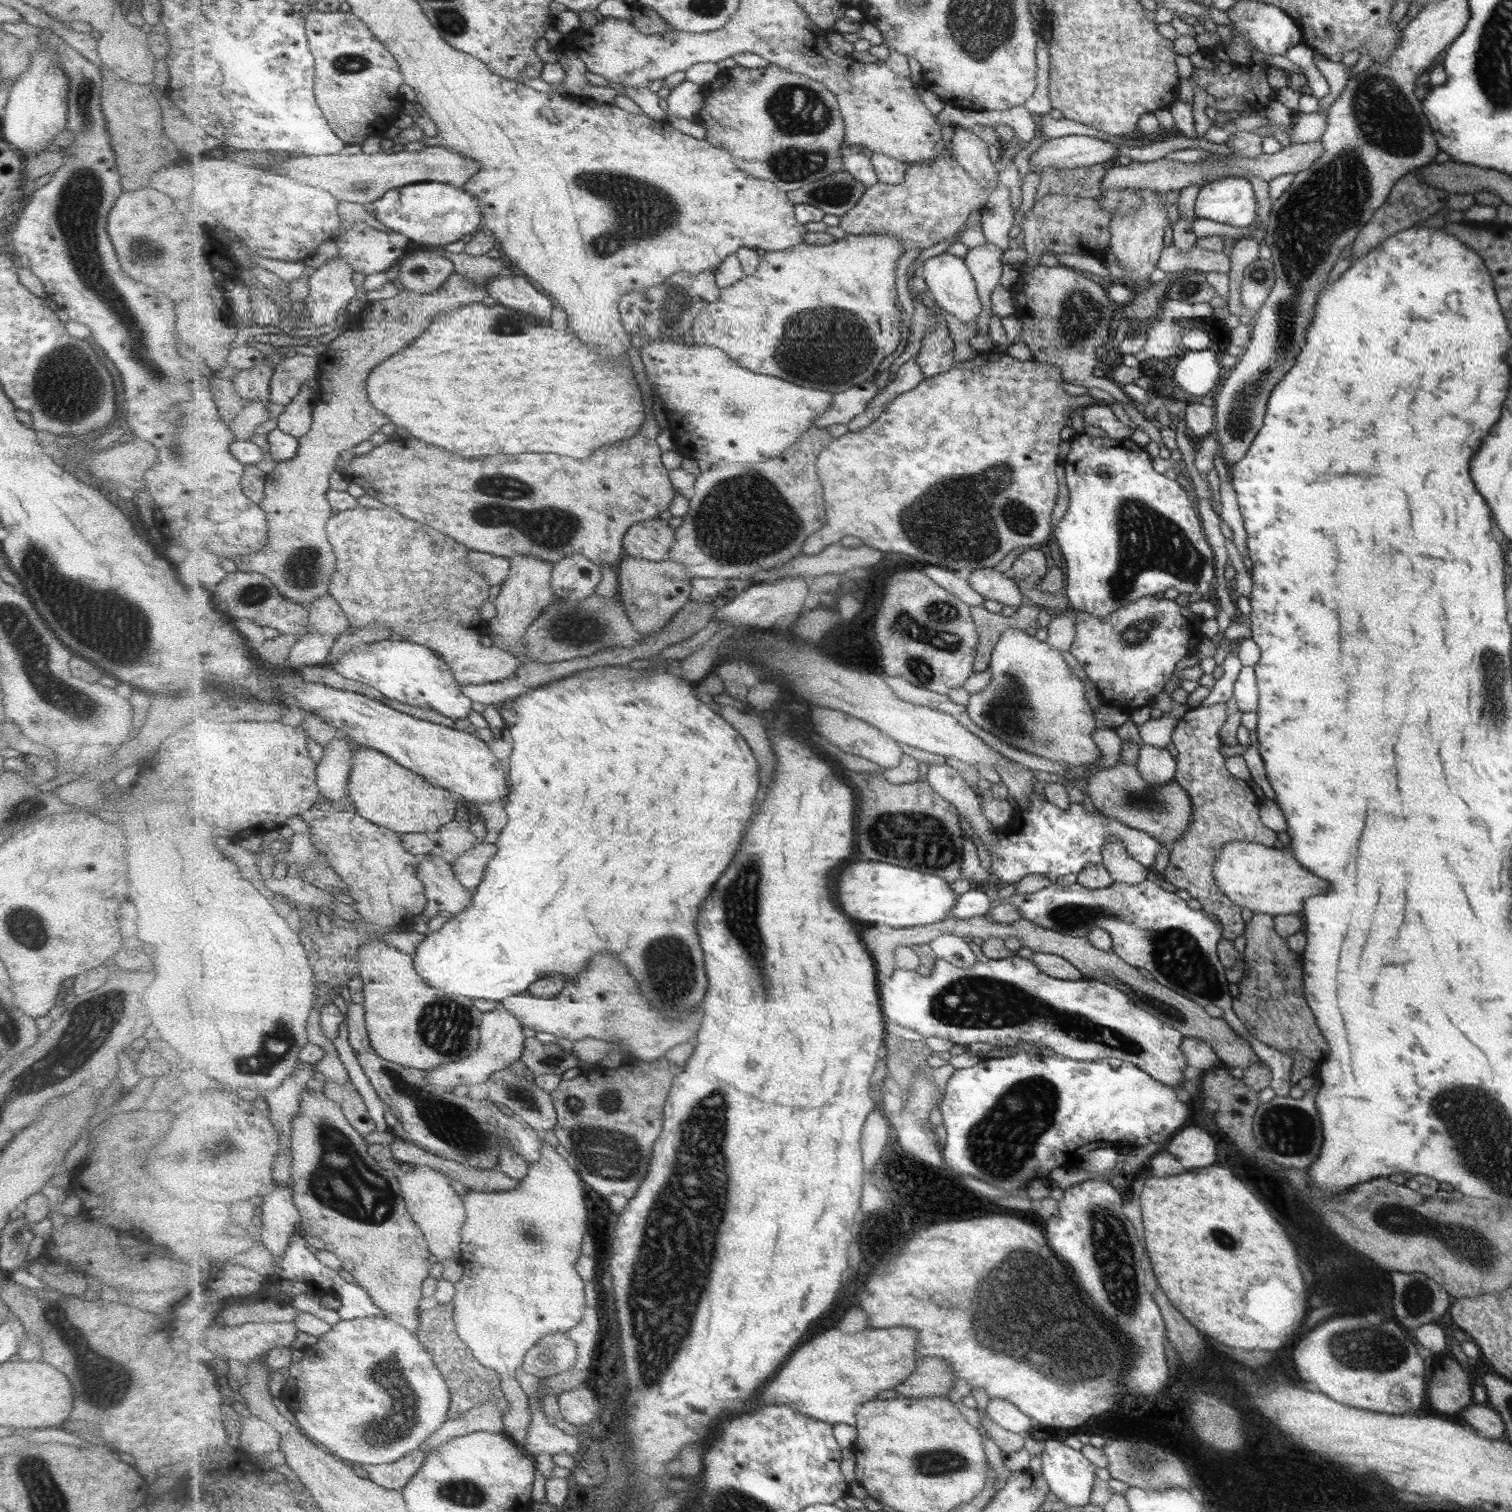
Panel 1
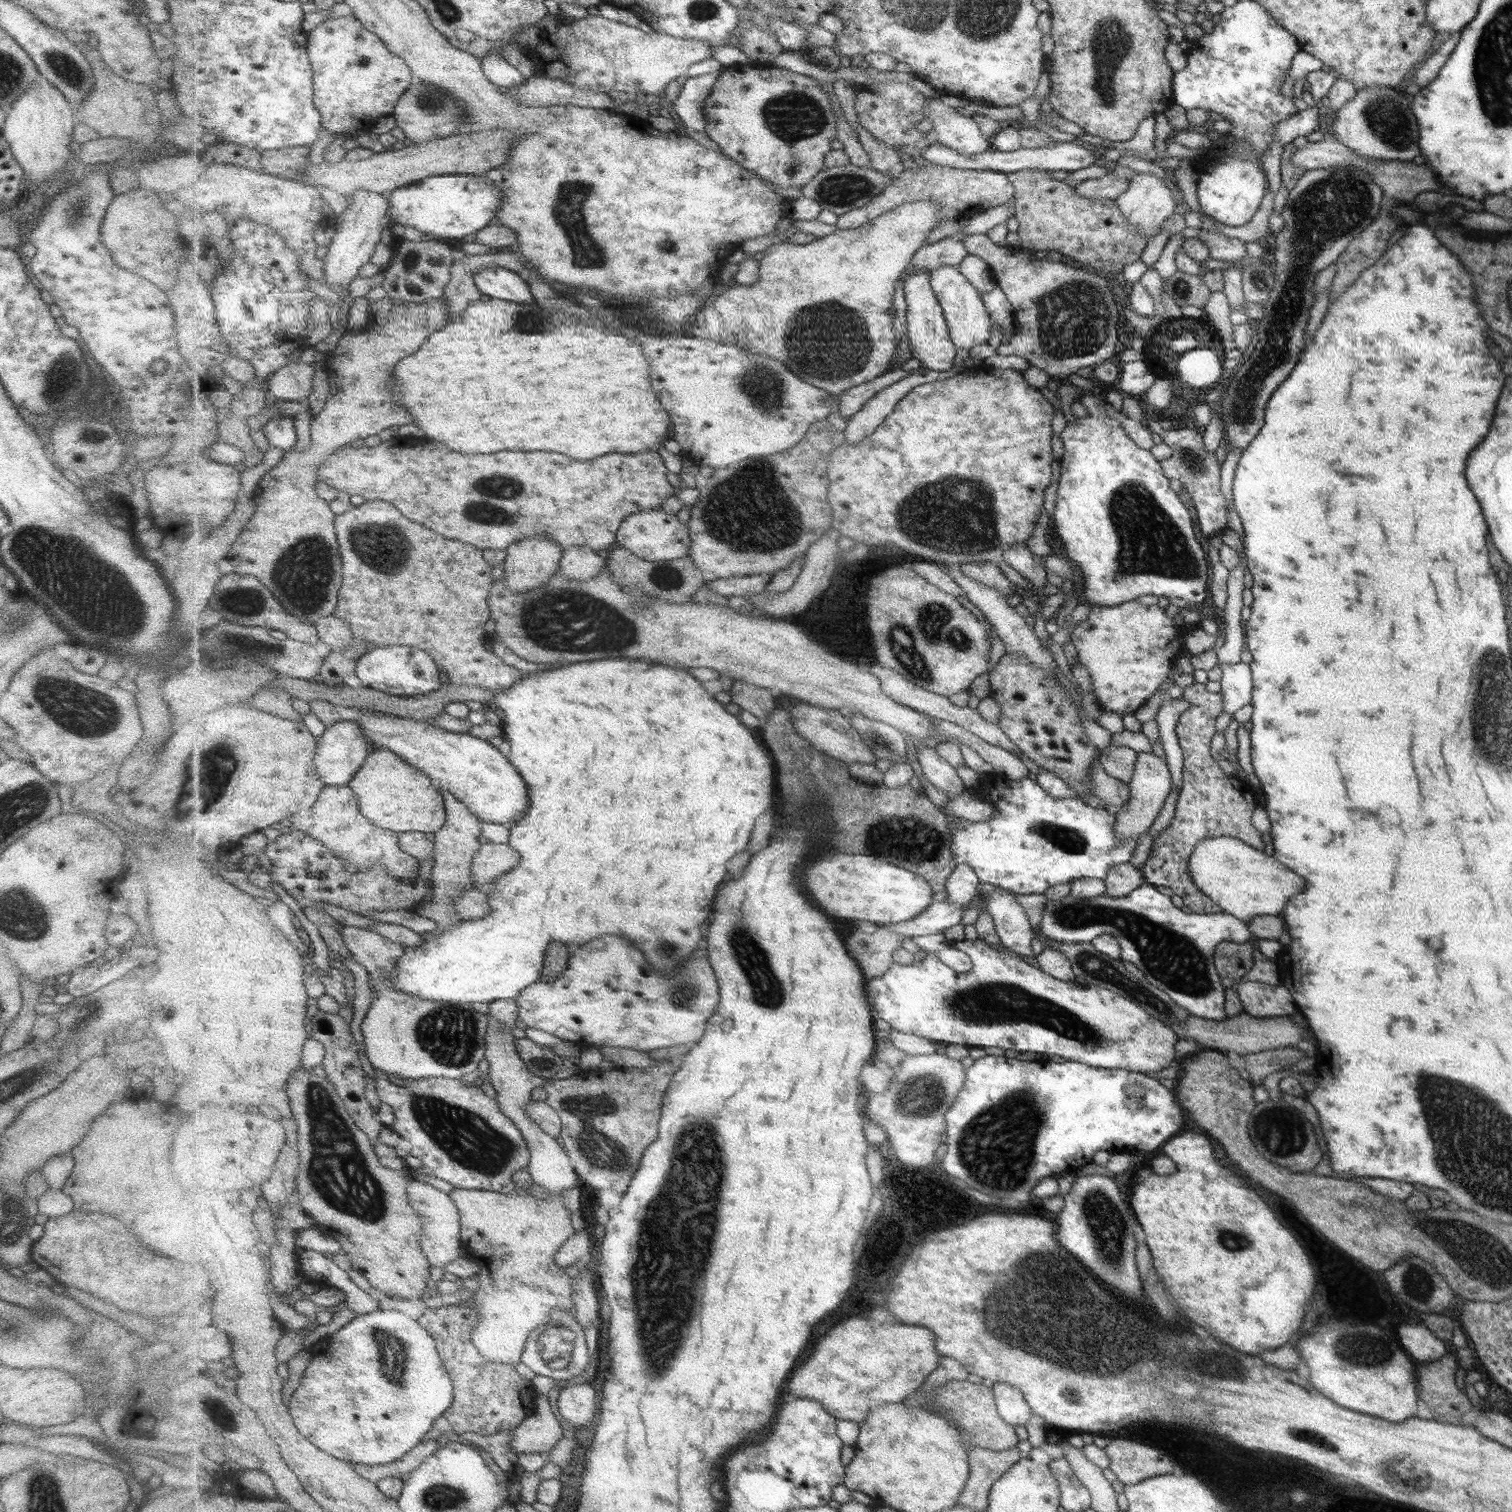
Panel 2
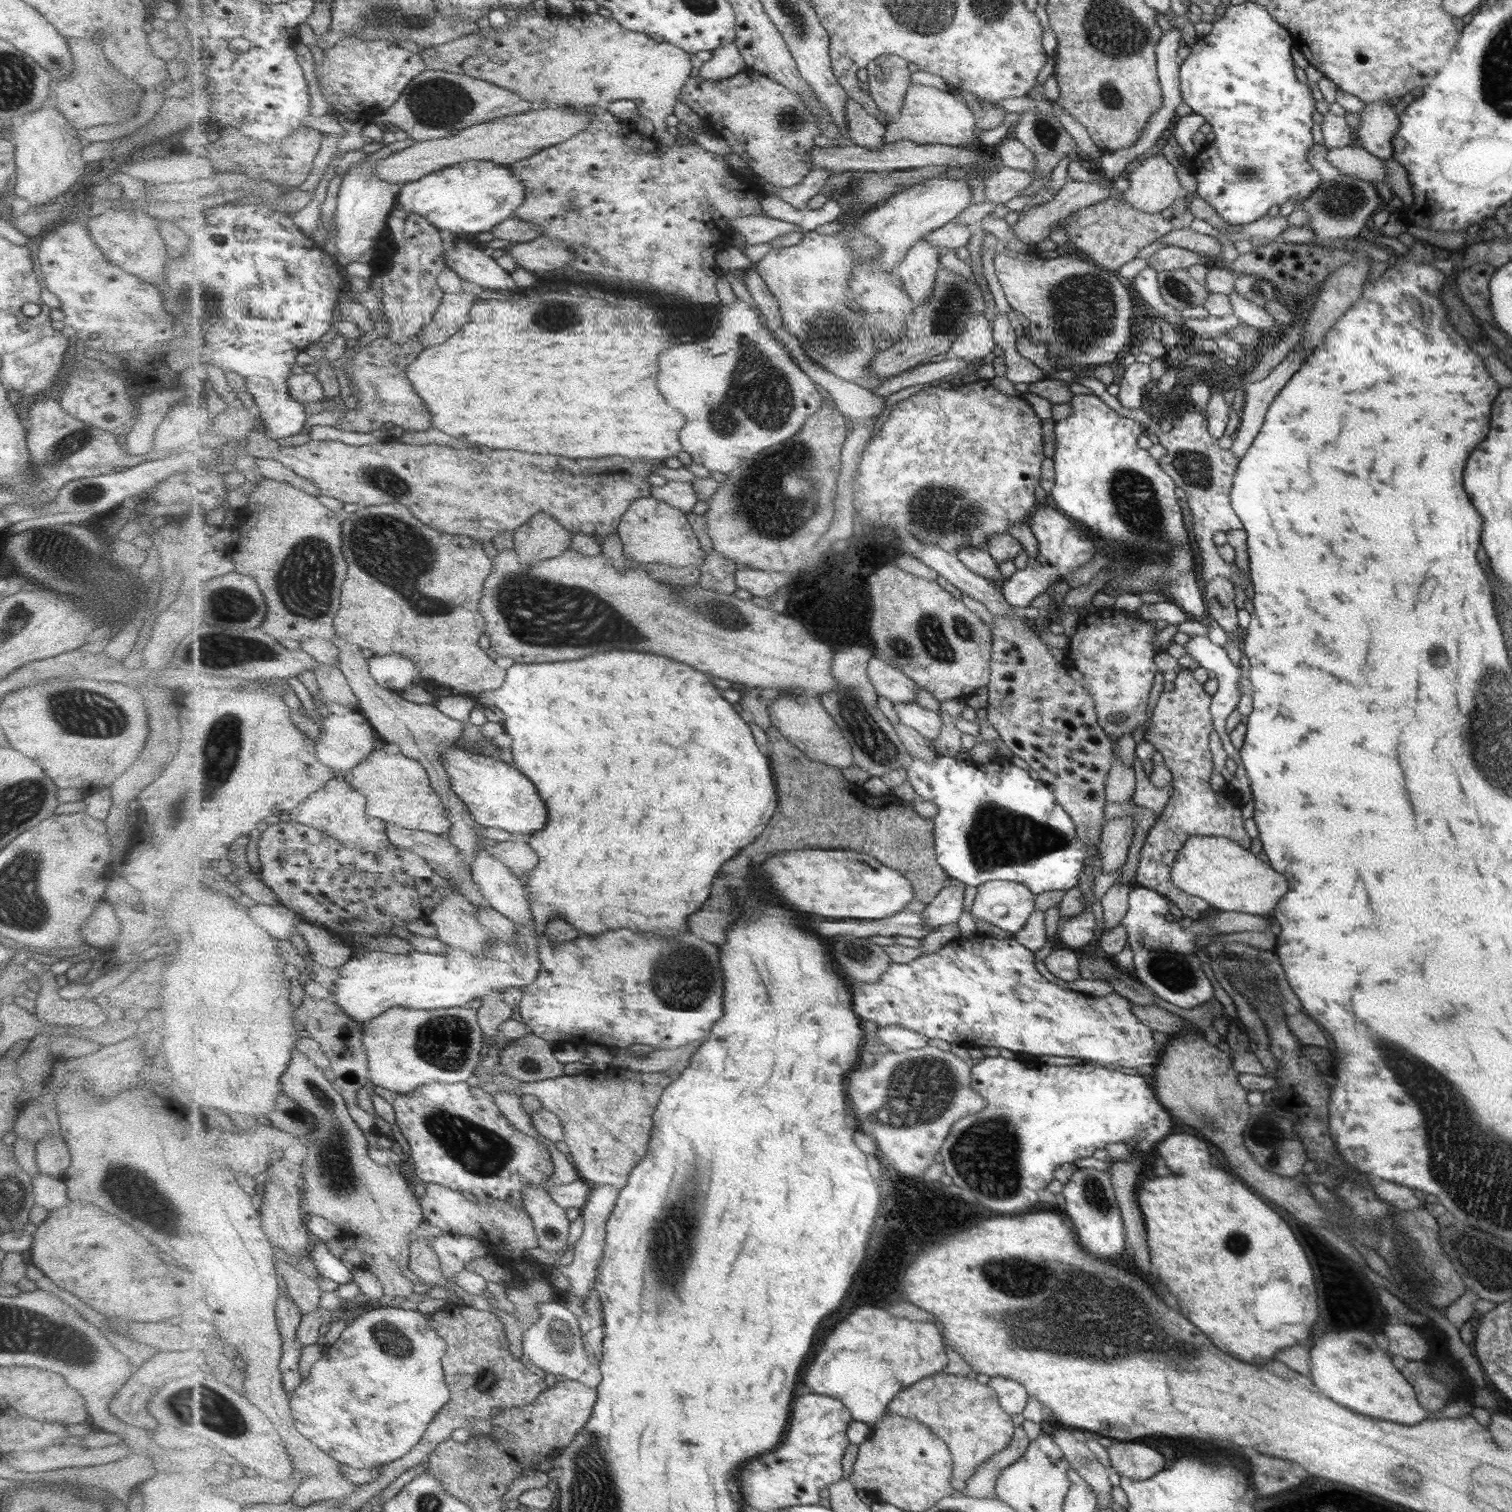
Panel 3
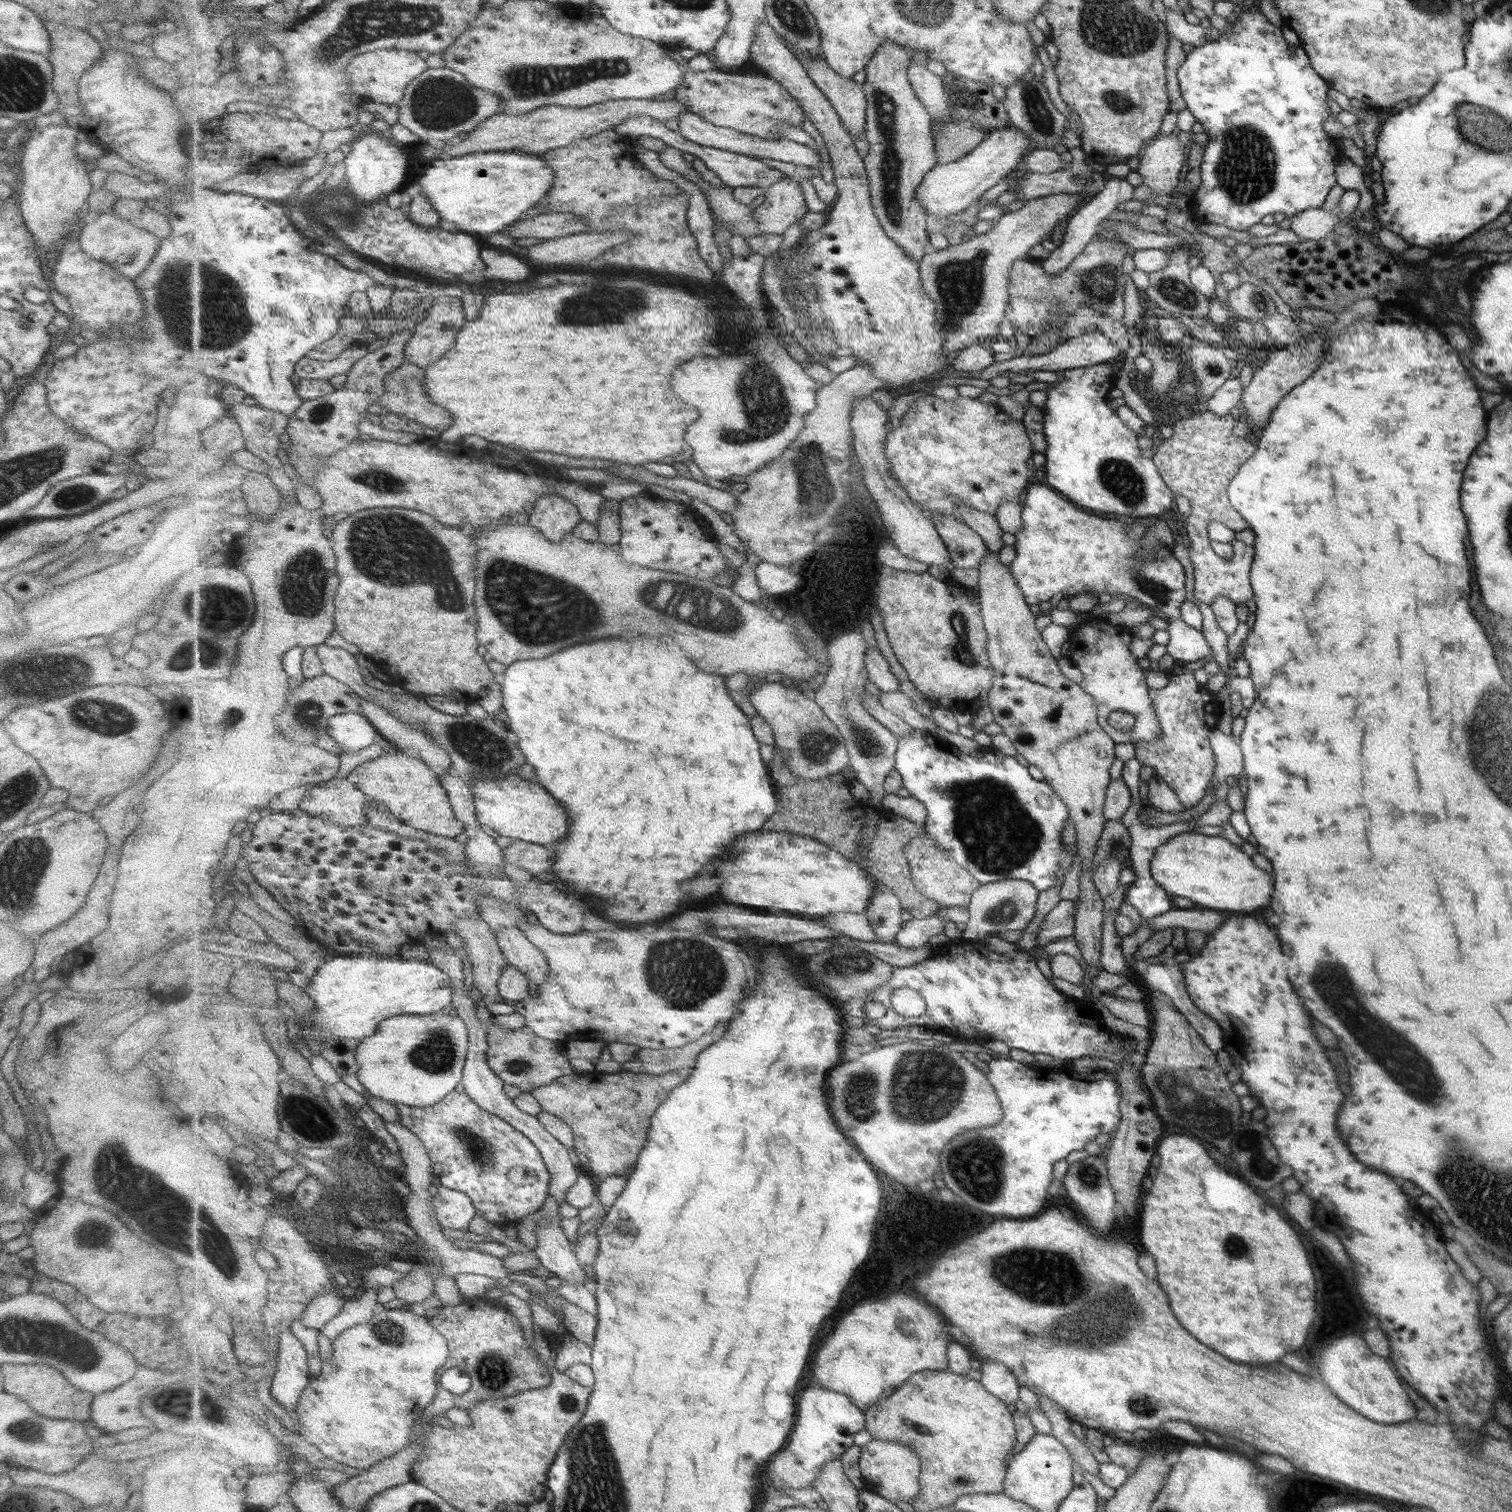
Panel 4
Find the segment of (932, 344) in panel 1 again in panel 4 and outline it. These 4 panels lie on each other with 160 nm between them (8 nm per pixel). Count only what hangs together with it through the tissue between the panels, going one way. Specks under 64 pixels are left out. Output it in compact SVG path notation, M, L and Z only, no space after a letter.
M885 41L866 66L864 89L868 100L865 135L869 142L864 163L870 178L875 214L883 228L919 264L931 250L928 210L919 200L918 190L925 177L938 165L933 141L933 118L928 106L918 97L910 79L912 63L907 48Z

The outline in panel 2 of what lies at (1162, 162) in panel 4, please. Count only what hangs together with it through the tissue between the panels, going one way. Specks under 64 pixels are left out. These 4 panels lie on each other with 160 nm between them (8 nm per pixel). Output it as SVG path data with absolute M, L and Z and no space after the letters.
M1134 173L1127 188L1114 199L1120 213L1146 241L1159 234L1159 225L1174 211L1171 190L1158 177Z

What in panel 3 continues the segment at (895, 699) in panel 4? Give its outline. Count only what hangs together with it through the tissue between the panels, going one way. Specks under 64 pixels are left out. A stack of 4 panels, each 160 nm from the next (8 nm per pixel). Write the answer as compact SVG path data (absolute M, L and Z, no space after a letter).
M915 701L899 703L893 707L903 724L912 726L927 739L933 741L942 733L942 718L937 711L924 708Z

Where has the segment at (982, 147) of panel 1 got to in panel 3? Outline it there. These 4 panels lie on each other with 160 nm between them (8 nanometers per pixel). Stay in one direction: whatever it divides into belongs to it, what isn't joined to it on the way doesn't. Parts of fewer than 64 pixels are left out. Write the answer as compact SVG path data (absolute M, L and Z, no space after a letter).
M913 83L906 96L906 105L891 126L886 127L887 142L911 140L919 144L943 144L945 146L973 147L978 146L981 130L977 128L974 112L962 99L952 92L939 90L934 86Z

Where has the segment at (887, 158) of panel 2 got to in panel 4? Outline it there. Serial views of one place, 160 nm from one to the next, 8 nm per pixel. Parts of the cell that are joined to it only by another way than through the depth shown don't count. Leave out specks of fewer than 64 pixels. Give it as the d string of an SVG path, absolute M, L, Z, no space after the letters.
M783 38L785 44L793 51L793 54L803 63L803 66L808 70L808 74L815 81L819 90L831 101L835 110L839 113L845 126L849 128L852 136L857 139L863 137L866 132L866 118L868 109L868 100L864 89L864 83L857 84L853 79L842 77L836 70L833 70L826 59L826 56L821 53L820 57L808 55L807 51L800 51L791 41Z

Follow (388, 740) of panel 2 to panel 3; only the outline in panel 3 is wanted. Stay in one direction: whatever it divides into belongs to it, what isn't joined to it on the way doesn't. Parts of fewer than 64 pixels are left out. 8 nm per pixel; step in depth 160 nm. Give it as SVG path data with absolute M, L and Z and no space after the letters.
M464 721L460 740L444 754L444 763L451 775L452 789L469 807L475 823L484 828L501 829L511 836L520 834L528 835L529 838L547 829L550 808L543 800L538 786L513 765L495 740L483 734L479 725Z

